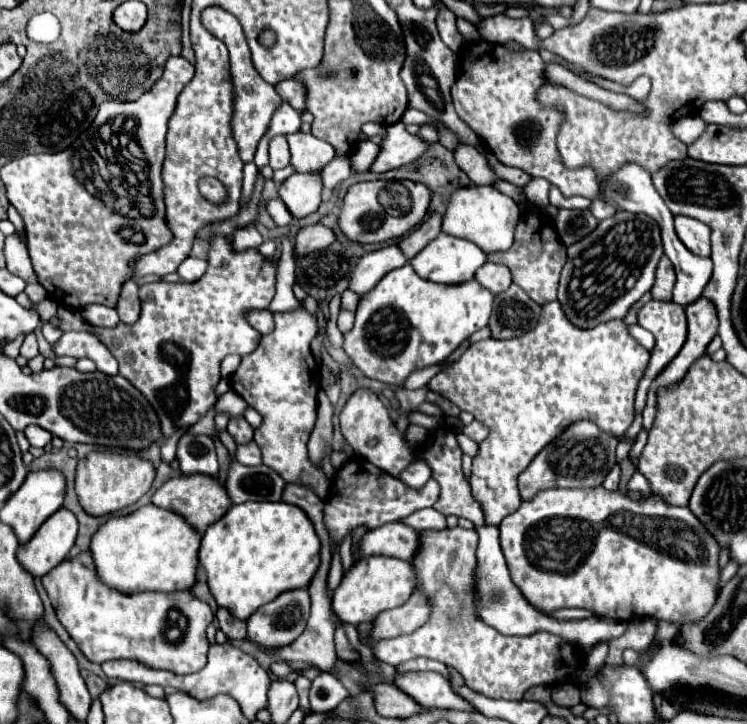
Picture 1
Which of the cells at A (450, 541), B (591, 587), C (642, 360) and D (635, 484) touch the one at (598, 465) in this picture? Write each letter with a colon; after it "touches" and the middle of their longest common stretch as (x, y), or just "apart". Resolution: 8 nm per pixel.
A: apart
B: touches (561, 487)
C: touches (556, 438)
D: apart

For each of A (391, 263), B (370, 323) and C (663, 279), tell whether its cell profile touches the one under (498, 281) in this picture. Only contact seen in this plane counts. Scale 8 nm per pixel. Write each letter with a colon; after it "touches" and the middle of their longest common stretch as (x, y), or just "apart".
A: apart
B: touches (484, 286)
C: apart

